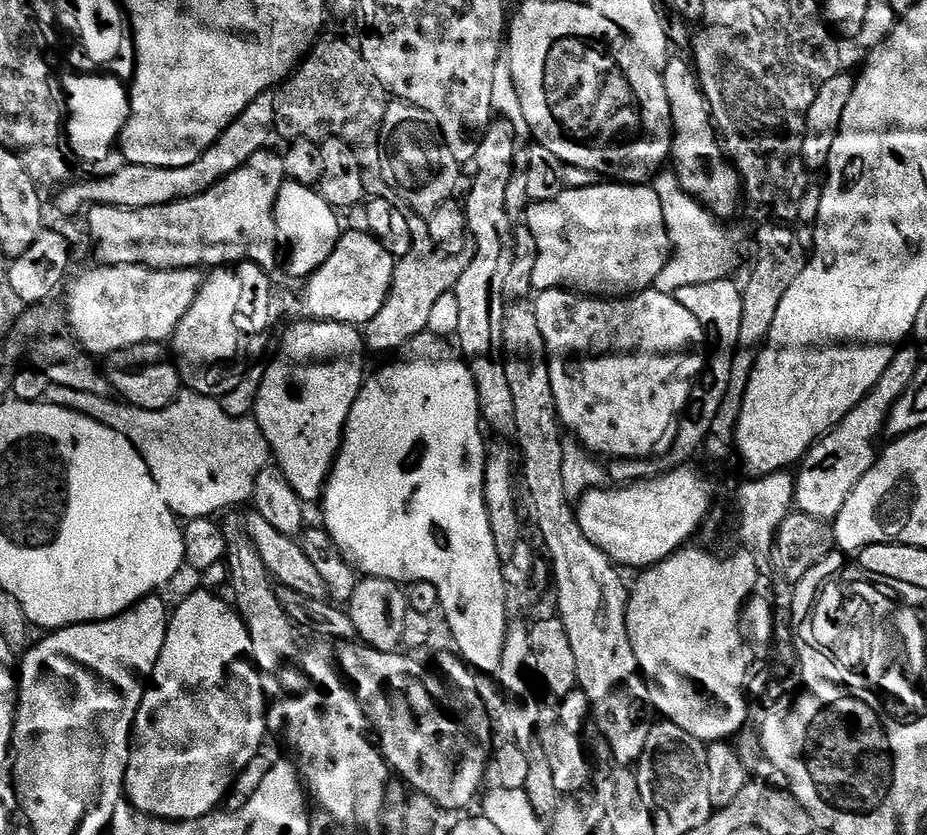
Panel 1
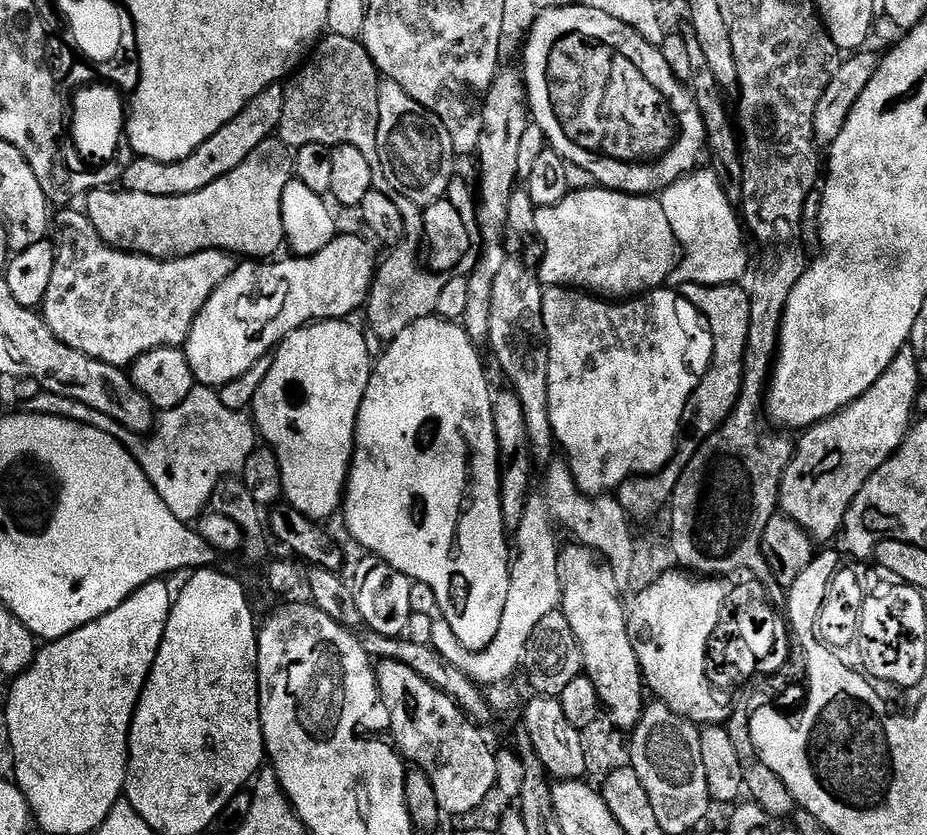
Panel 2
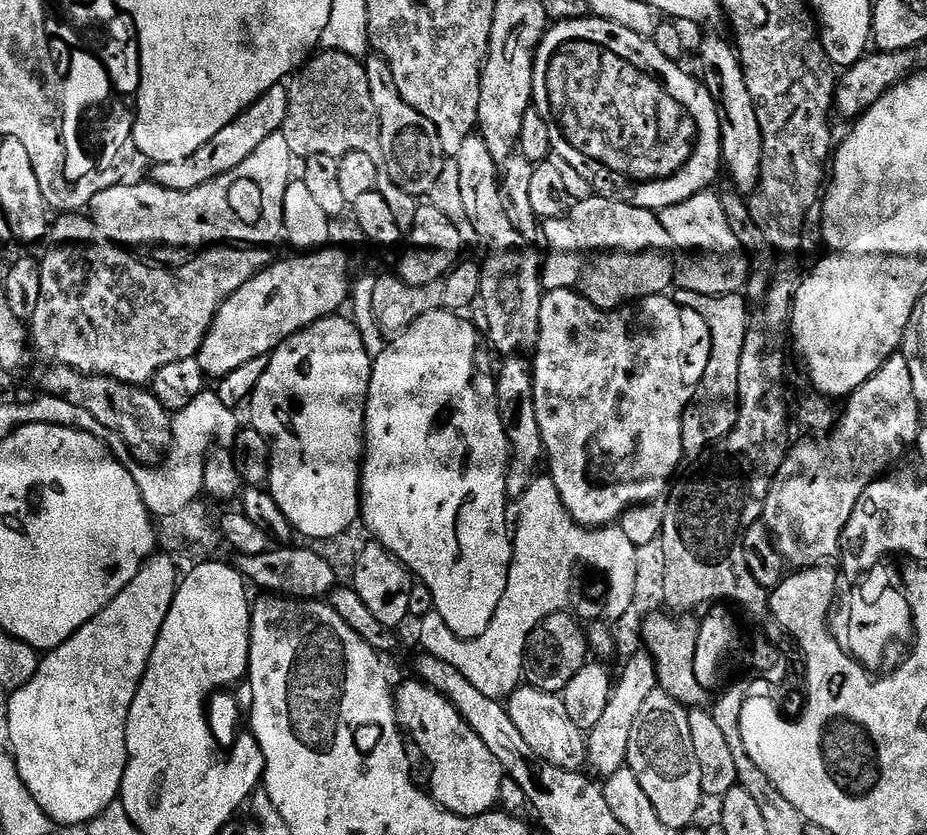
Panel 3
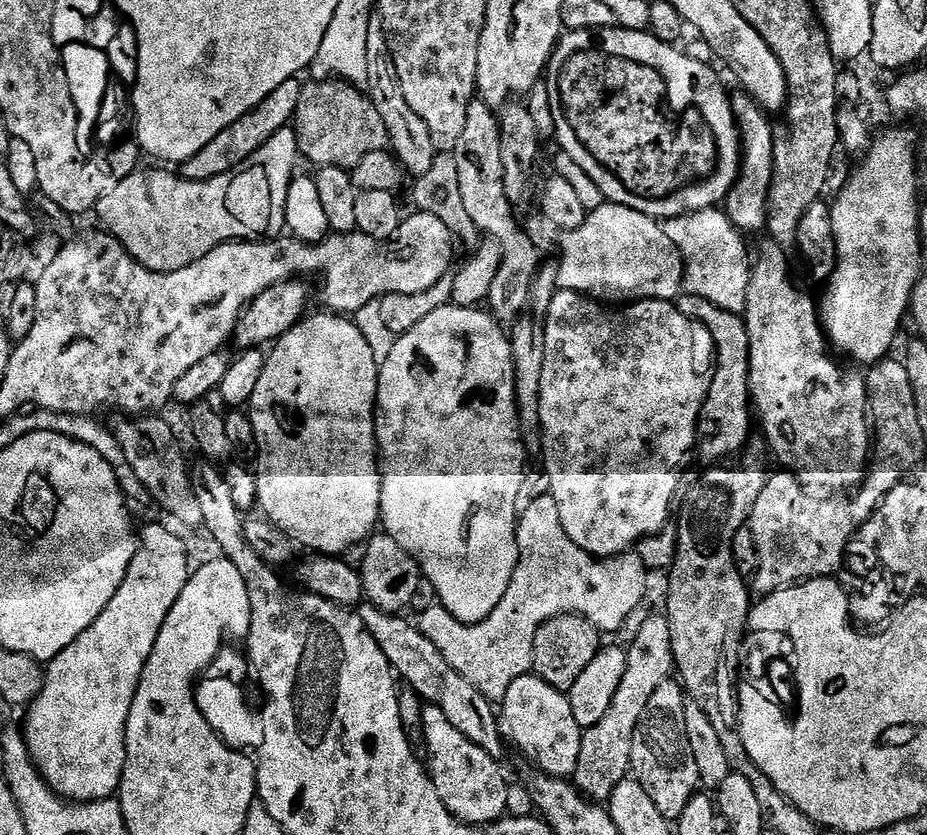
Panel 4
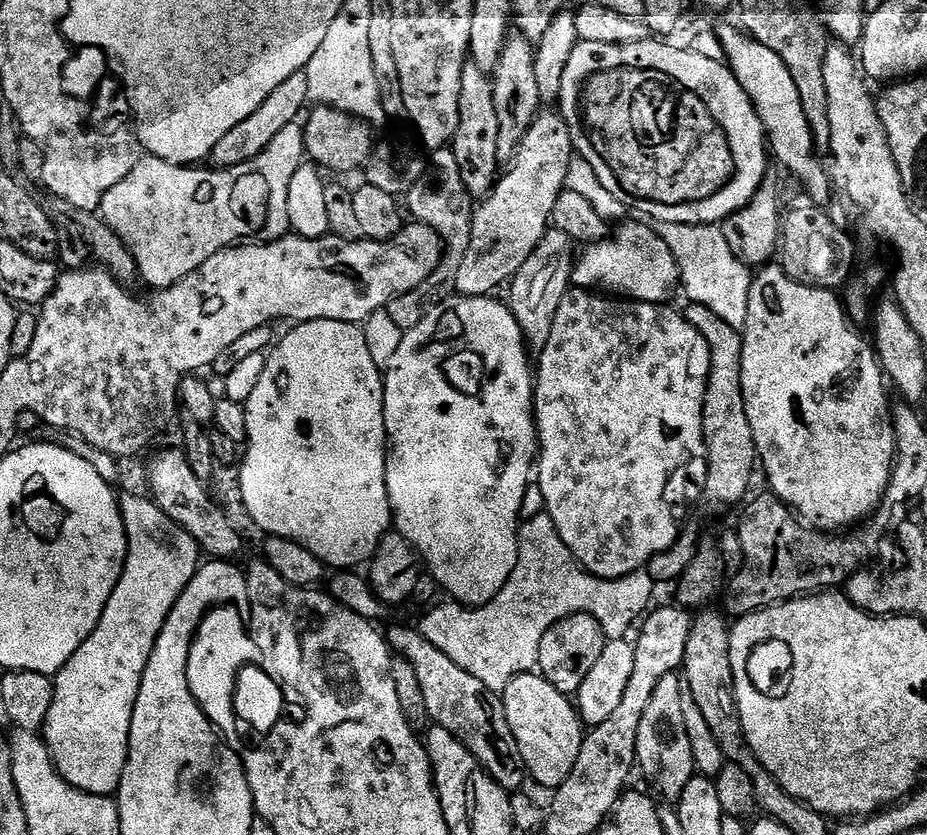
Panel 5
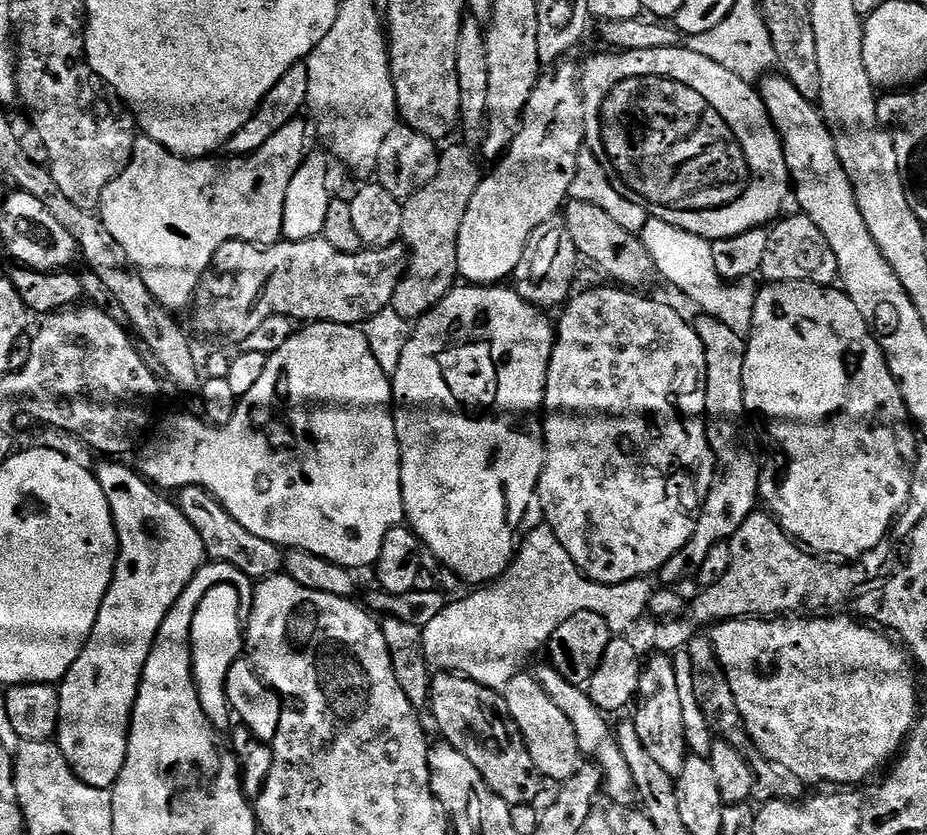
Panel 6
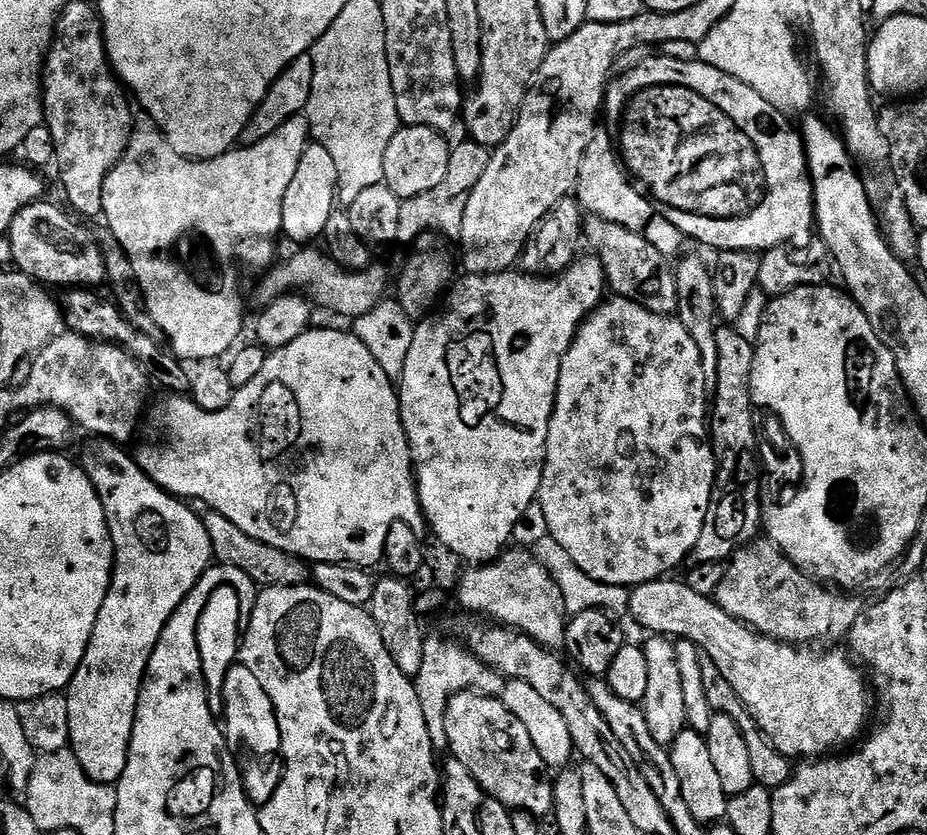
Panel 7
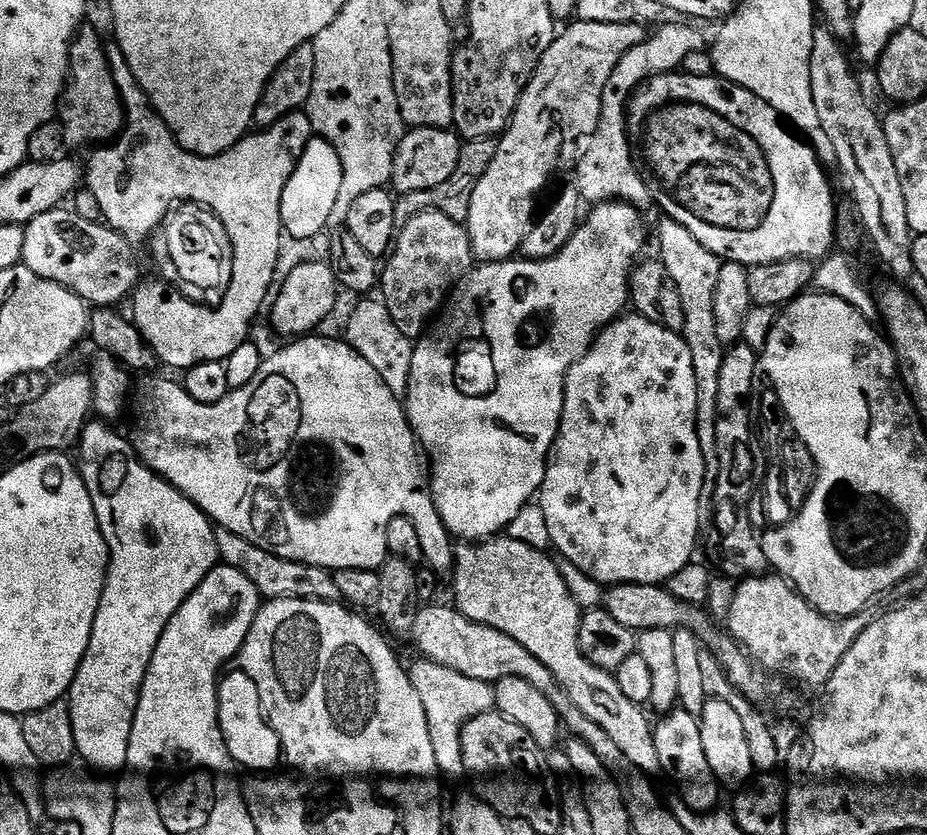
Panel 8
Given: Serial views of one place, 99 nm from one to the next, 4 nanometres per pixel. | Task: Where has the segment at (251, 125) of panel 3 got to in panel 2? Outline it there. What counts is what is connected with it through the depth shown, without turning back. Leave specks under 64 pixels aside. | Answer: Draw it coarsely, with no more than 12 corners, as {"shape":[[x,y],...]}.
{"shape":[[271,84],[173,164],[134,159],[123,191],[185,196],[242,166],[279,129]]}

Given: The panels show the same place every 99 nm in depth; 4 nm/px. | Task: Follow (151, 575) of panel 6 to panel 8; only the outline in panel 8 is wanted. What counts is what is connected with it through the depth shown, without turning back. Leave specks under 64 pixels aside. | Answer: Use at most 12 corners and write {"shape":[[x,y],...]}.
{"shape":[[111,423],[78,467],[108,543],[66,703],[79,759],[128,768],[150,658],[217,529]]}

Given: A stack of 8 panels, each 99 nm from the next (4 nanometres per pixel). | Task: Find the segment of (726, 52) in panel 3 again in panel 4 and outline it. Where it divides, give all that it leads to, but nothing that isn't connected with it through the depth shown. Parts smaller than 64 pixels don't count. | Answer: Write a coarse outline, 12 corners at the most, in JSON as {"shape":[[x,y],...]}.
{"shape":[[747,92],[731,93],[740,174],[722,211],[741,233],[768,222],[774,124]]}

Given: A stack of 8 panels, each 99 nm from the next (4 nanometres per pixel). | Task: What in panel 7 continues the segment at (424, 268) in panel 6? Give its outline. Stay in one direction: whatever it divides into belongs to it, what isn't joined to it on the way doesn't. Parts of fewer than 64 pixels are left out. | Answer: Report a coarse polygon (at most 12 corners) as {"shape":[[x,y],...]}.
{"shape":[[465,139],[434,190],[400,205],[400,240],[458,238],[492,152]]}

